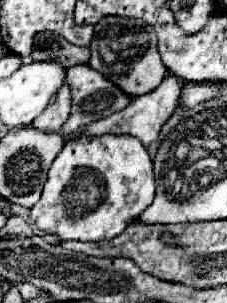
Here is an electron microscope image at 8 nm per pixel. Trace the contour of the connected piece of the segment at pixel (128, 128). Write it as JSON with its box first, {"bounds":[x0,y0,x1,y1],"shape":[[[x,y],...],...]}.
{"bounds":[81,76,181,146],"shape":[[[167,76],[167,78],[159,84],[159,88],[155,88],[155,90],[149,92],[149,94],[143,94],[143,96],[133,98],[133,102],[131,102],[125,110],[121,110],[121,112],[117,112],[117,114],[111,114],[111,116],[107,116],[107,118],[101,118],[101,120],[91,122],[89,126],[85,126],[85,128],[81,130],[81,134],[85,134],[85,136],[129,134],[129,136],[139,138],[143,146],[149,146],[149,144],[157,142],[163,124],[169,120],[169,116],[171,116],[171,114],[175,112],[175,108],[177,108],[179,84],[181,84],[181,78],[177,78],[177,76]]]}

